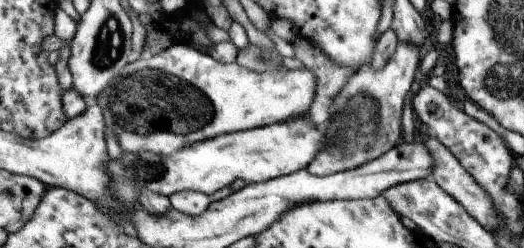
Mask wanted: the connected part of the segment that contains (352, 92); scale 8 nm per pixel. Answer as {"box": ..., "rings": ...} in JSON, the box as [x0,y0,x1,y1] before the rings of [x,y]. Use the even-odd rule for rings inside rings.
{"box":[308,41,418,177],"rings":[[[398,41],[388,62],[379,69],[359,66],[334,97],[333,117],[323,130],[327,145],[308,166],[313,175],[327,177],[372,161],[388,152],[400,138],[400,115],[404,96],[418,68],[418,49]]]}

